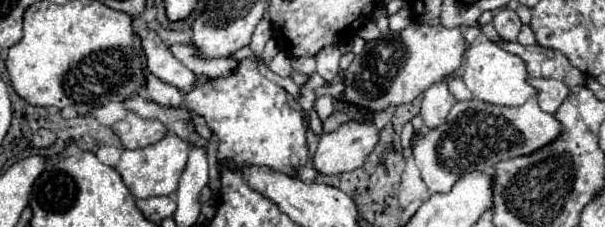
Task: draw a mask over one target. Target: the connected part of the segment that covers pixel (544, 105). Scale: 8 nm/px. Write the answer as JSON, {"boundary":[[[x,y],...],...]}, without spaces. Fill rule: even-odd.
{"boundary":[[[528,77],[528,81],[538,93],[540,109],[546,111],[546,113],[556,113],[556,109],[562,105],[562,101],[566,99],[566,95],[570,91],[562,81],[554,81],[554,79]]]}

